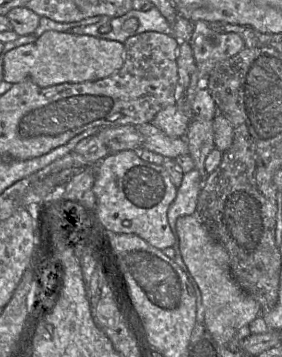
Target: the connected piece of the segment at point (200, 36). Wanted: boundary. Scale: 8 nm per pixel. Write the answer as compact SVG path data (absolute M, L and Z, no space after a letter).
M198 20L189 43L200 74L206 78L220 62L239 53L244 47L243 39L236 33L217 33L209 28L209 22Z

